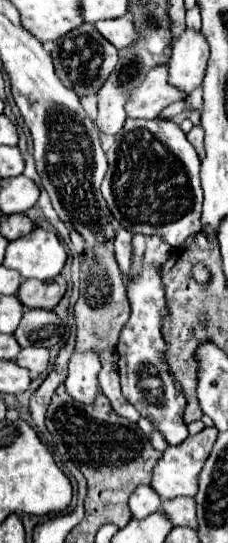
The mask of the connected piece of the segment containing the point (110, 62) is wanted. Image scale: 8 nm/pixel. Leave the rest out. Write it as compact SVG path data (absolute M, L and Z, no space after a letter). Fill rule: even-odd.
M82 24L76 30L64 34L64 38L58 38L54 42L52 58L56 76L64 82L64 86L74 90L78 96L88 96L96 94L96 90L100 90L100 86L112 74L118 60L118 50L108 40L102 38L102 34L94 28L94 24Z

